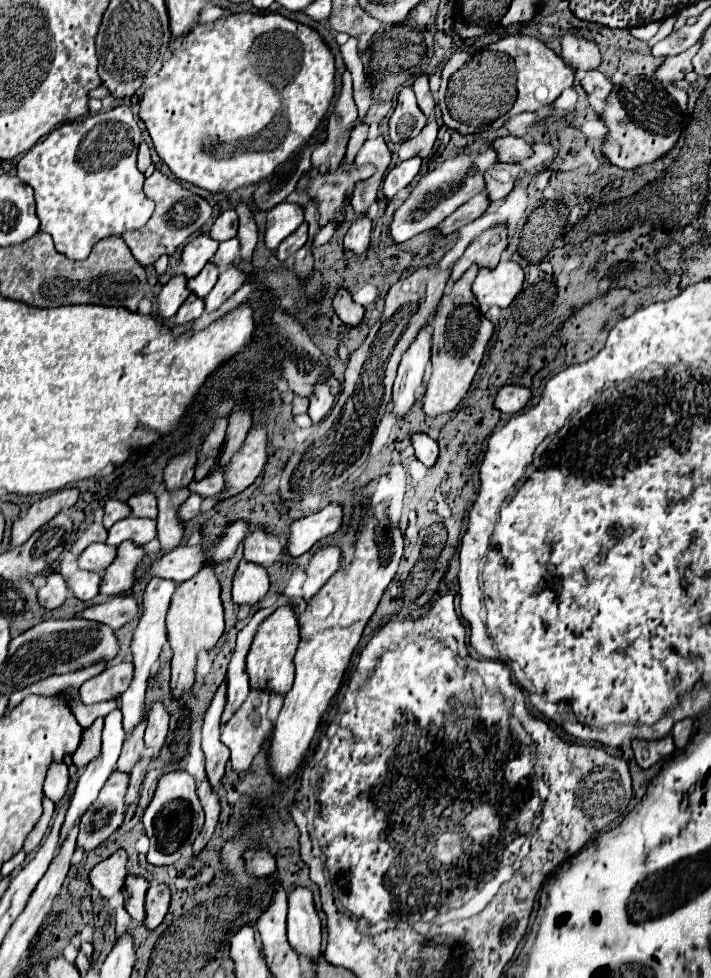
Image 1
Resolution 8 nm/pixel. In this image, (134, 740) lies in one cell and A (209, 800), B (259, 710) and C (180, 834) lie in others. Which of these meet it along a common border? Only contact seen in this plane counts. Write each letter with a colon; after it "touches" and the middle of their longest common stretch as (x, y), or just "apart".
A: apart
B: apart
C: apart

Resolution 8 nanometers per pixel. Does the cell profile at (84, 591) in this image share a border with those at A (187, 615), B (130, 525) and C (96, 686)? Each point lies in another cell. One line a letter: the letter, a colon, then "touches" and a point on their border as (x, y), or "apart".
A: apart
B: apart
C: apart

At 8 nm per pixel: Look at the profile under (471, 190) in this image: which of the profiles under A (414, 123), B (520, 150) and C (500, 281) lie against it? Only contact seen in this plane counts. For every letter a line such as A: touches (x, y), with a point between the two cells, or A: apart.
A: apart
B: touches (498, 154)
C: apart

